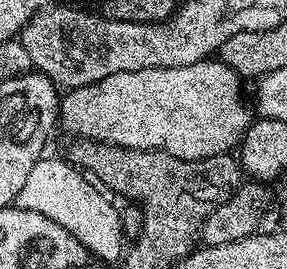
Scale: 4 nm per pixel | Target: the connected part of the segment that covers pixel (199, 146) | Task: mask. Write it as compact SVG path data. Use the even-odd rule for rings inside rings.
M207 59L200 63L188 63L188 67L156 67L155 69L145 69L144 71L124 71L120 75L108 75L96 83L88 83L79 89L63 92L61 94L61 97L63 96L62 105L60 97L60 104L57 106L58 120L61 128L64 127L68 132L74 133L70 135L78 139L96 141L104 145L119 145L129 149L159 149L168 155L176 155L176 159L195 161L196 159L204 159L212 155L230 153L241 146L242 139L246 136L246 131L252 124L252 109L251 106L250 109L246 106L246 101L242 98L241 84L243 82L240 80L238 72L217 59Z

